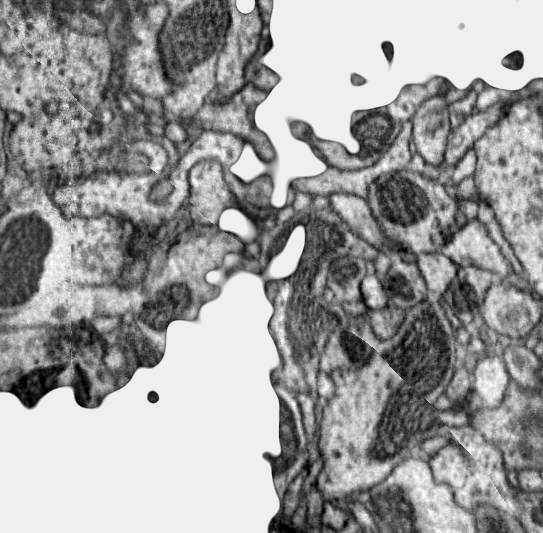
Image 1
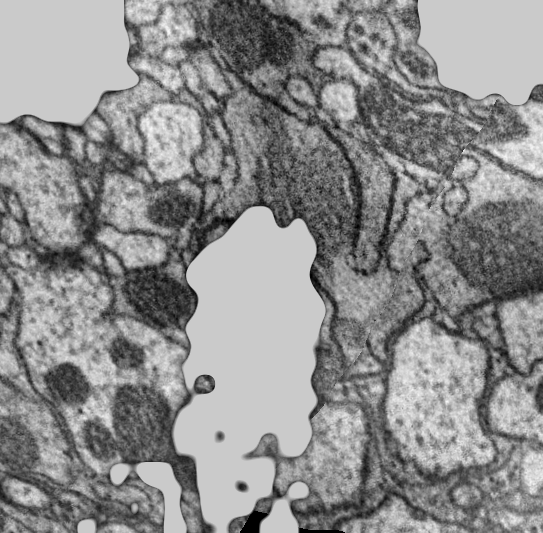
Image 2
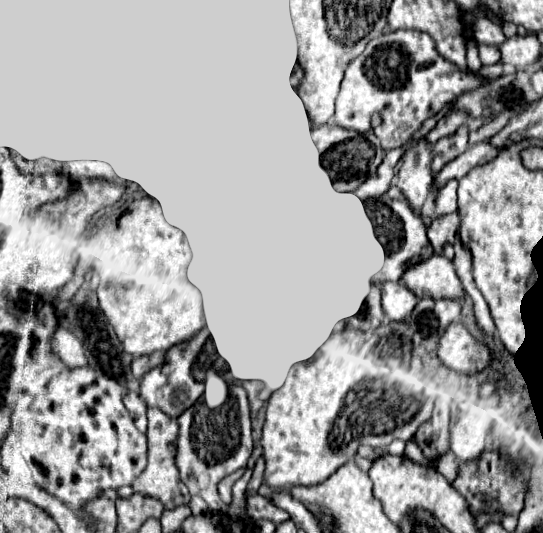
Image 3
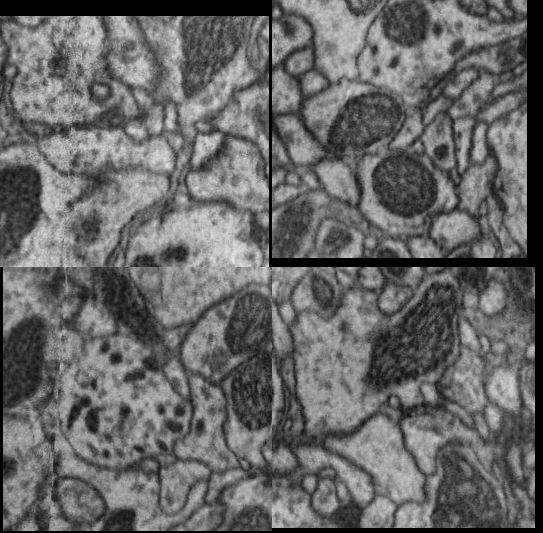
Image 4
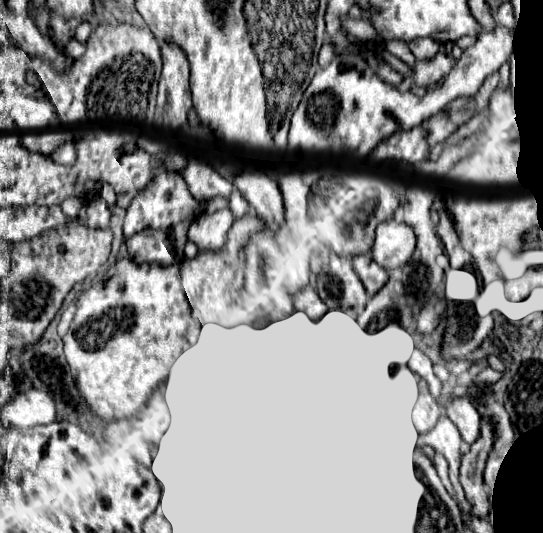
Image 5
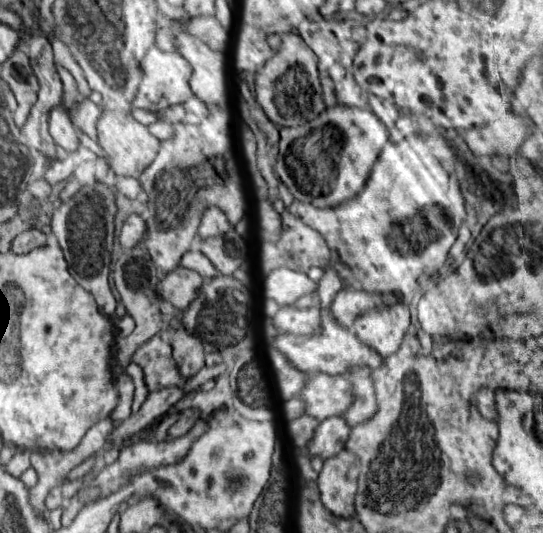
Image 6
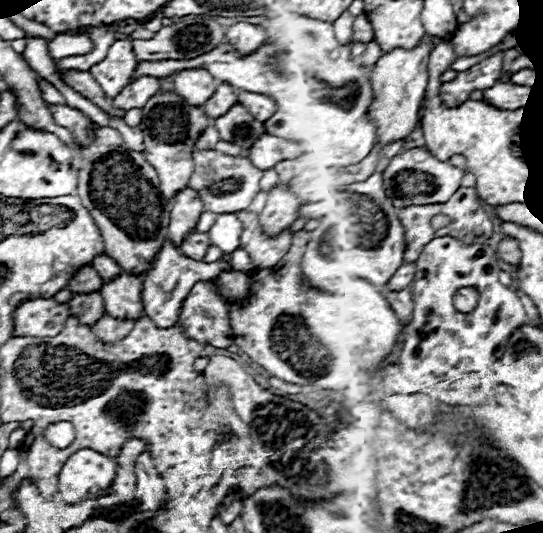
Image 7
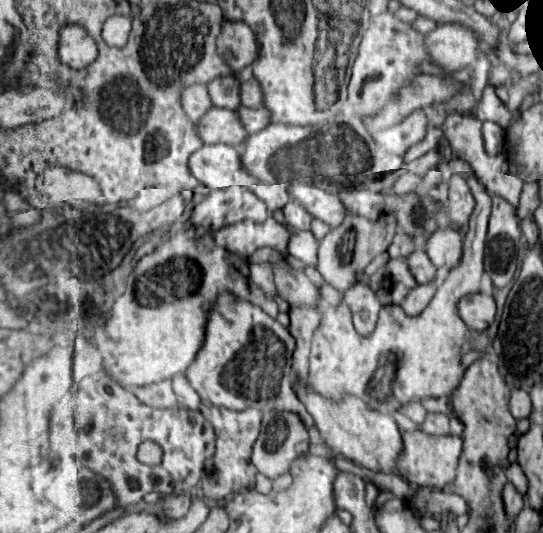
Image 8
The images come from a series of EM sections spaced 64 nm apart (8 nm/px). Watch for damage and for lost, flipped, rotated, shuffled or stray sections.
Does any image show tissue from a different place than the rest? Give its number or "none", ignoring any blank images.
2

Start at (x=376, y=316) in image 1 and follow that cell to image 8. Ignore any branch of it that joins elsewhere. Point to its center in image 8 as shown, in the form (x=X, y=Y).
(x=418, y=300)

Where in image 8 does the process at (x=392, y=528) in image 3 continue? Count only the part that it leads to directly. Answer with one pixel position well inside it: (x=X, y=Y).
(x=369, y=438)

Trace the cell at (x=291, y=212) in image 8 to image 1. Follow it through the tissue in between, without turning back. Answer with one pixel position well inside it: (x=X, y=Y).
(x=246, y=113)

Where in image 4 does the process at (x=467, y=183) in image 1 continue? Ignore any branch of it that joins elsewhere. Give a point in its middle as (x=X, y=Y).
(x=474, y=187)

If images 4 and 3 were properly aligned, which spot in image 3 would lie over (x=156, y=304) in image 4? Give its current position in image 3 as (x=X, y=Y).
(x=120, y=334)

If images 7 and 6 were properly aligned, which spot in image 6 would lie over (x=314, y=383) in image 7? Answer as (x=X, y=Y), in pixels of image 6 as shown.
(x=461, y=220)

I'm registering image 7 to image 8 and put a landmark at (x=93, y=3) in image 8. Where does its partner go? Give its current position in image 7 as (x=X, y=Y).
(x=39, y=465)

